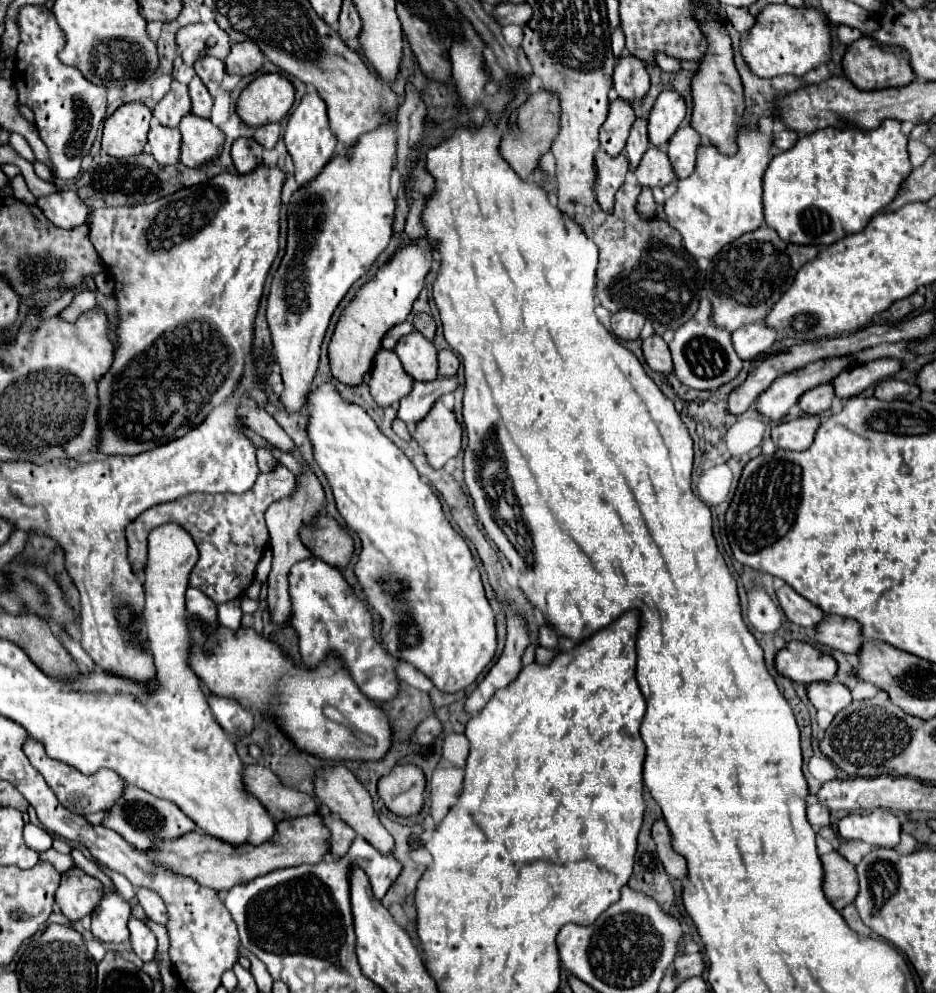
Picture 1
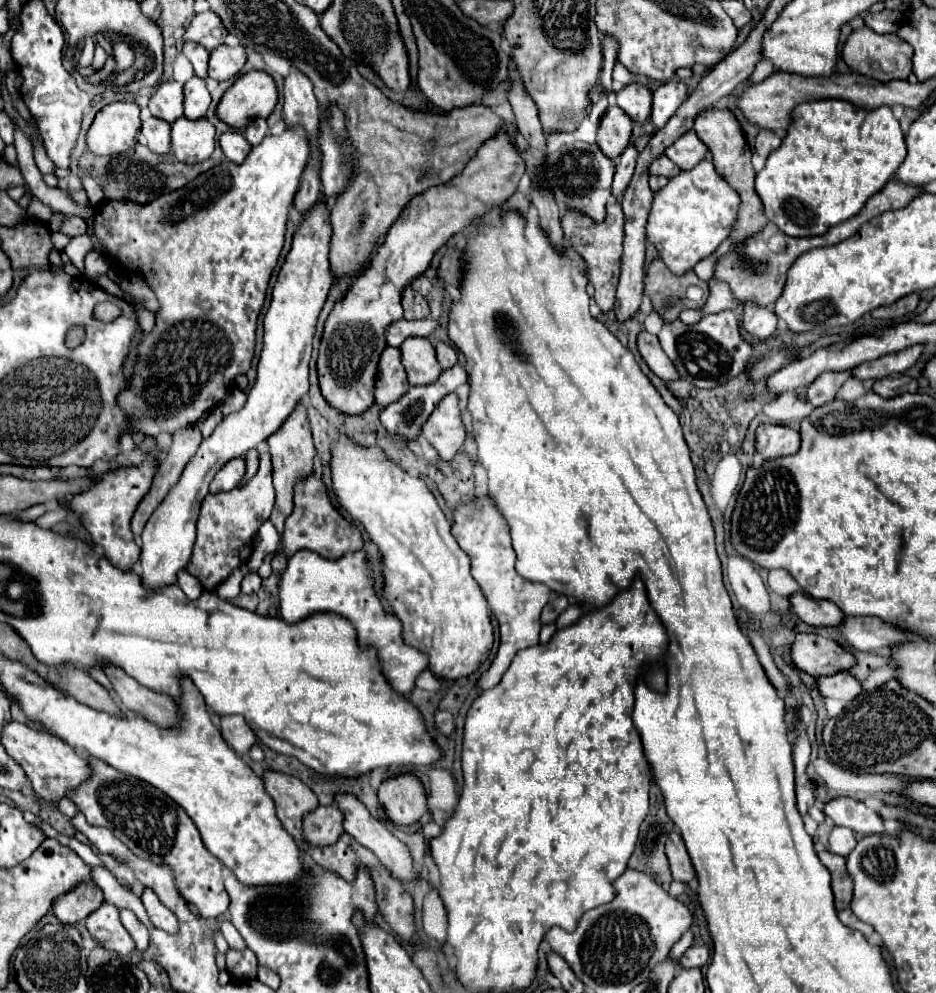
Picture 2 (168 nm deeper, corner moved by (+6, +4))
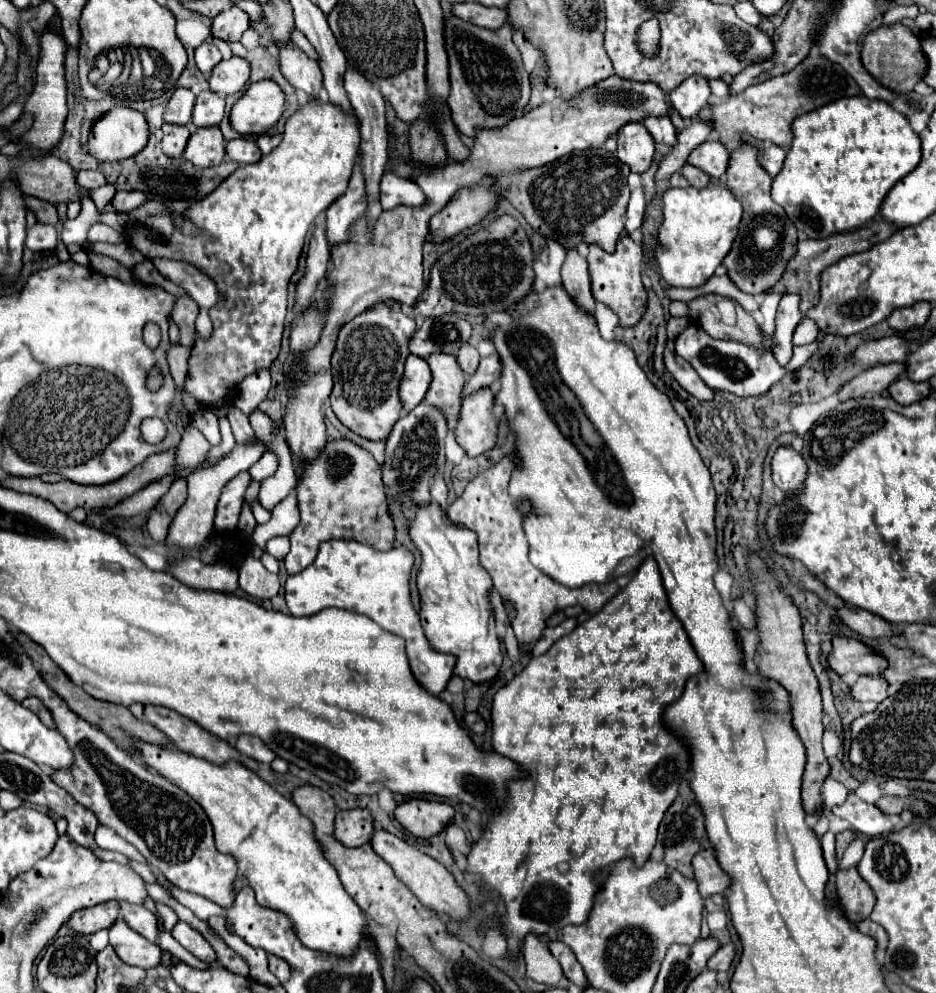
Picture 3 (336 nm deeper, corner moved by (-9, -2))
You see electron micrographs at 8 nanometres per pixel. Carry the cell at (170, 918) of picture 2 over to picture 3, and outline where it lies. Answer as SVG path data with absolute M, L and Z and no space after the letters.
M179 920L179 922L173 926L171 934L173 934L173 938L175 938L185 950L189 950L195 958L199 958L199 960L203 960L203 962L209 962L209 964L217 960L215 950L211 948L211 944L209 944L197 930L193 930L187 922Z

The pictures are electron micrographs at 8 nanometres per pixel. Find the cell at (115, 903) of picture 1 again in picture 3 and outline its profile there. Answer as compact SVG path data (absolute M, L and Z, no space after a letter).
M121 918L109 928L109 944L115 948L117 956L125 964L139 966L145 970L161 964L161 948L131 930Z

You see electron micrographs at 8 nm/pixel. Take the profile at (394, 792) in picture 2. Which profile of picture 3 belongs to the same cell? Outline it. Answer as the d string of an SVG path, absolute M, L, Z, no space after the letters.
M409 798L397 804L395 818L397 822L417 838L431 838L439 834L455 816L455 810L437 800Z

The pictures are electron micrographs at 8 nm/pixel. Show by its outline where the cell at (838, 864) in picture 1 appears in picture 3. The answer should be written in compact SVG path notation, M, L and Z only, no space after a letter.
M837 868L835 882L837 882L837 896L845 916L853 924L857 924L863 918L869 918L875 906L875 896L869 884L859 876L857 868L847 868L847 870Z

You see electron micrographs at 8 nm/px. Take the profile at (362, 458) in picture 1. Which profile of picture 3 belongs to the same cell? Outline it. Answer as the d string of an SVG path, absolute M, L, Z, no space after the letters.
M429 502L429 504L415 506L415 516L409 520L409 538L413 540L413 544L421 554L421 566L417 572L417 590L421 598L421 624L427 640L435 650L453 654L457 658L453 670L455 676L463 680L471 680L475 684L495 678L501 668L503 652L501 652L501 640L495 626L493 606L489 600L489 590L493 588L493 580L479 564L475 534L463 524L451 522L445 510L437 502Z

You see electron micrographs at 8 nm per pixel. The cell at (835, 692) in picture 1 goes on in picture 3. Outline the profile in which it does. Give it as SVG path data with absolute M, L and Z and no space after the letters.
M859 676L851 686L851 696L857 702L883 702L887 698L887 682L881 676Z

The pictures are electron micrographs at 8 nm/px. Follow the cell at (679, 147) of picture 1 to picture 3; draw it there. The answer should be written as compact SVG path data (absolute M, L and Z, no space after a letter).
M713 140L703 142L687 158L691 166L697 166L711 178L723 178L727 170L727 160L729 160L729 150L721 142L713 142Z

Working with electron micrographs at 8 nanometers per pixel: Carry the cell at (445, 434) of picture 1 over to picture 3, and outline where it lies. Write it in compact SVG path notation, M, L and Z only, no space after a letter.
M481 388L479 392L463 400L459 422L455 428L455 440L471 458L495 446L497 424L491 416L491 408L493 394L489 388Z

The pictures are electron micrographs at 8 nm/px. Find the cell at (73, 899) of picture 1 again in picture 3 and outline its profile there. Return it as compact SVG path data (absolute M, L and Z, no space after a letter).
M109 900L91 908L83 908L71 916L69 926L77 934L93 934L101 928L109 928L119 918L119 902Z

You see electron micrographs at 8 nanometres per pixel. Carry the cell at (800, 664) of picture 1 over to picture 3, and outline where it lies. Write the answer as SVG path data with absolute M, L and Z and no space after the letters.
M845 636L833 638L833 648L827 656L827 662L829 662L829 668L839 676L847 672L877 676L887 668L887 660L883 656L875 654L863 642L855 638L845 638Z

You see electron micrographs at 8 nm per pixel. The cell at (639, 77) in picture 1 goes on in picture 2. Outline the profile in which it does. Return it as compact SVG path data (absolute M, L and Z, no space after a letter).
M626 84L616 92L618 106L634 120L648 122L652 112L652 92L640 84Z

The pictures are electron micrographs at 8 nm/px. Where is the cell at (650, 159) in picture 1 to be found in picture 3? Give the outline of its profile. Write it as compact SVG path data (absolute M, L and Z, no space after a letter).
M685 164L683 168L681 168L681 174L687 178L687 182L691 184L691 186L695 186L695 188L703 188L703 186L707 186L707 182L709 182L709 176L705 174L705 172L701 172L699 168L695 168L695 166L691 166L691 164Z

